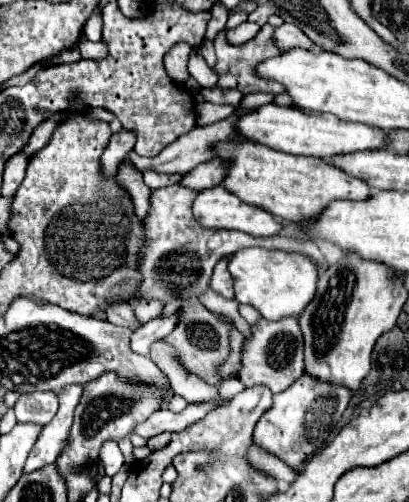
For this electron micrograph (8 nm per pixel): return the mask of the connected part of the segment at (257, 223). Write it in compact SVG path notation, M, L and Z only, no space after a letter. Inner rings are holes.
M222 185L200 191L200 195L194 201L194 217L202 227L208 229L238 229L254 237L272 237L278 235L282 229L282 223L276 217L272 217L268 211L240 201L234 193L230 195L230 191L226 191Z

